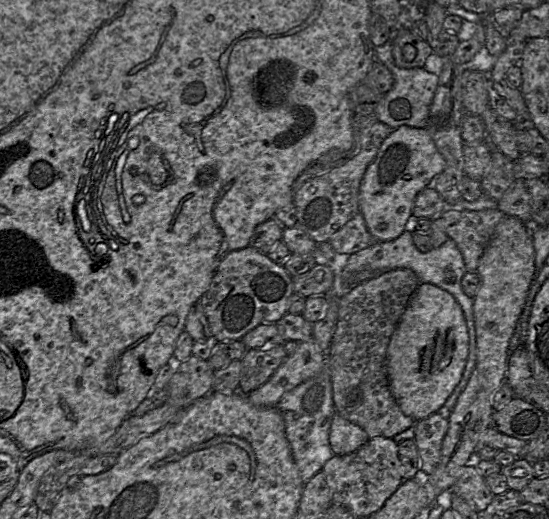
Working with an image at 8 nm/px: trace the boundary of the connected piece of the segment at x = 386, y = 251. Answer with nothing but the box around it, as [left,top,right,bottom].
[334,230,476,420]

